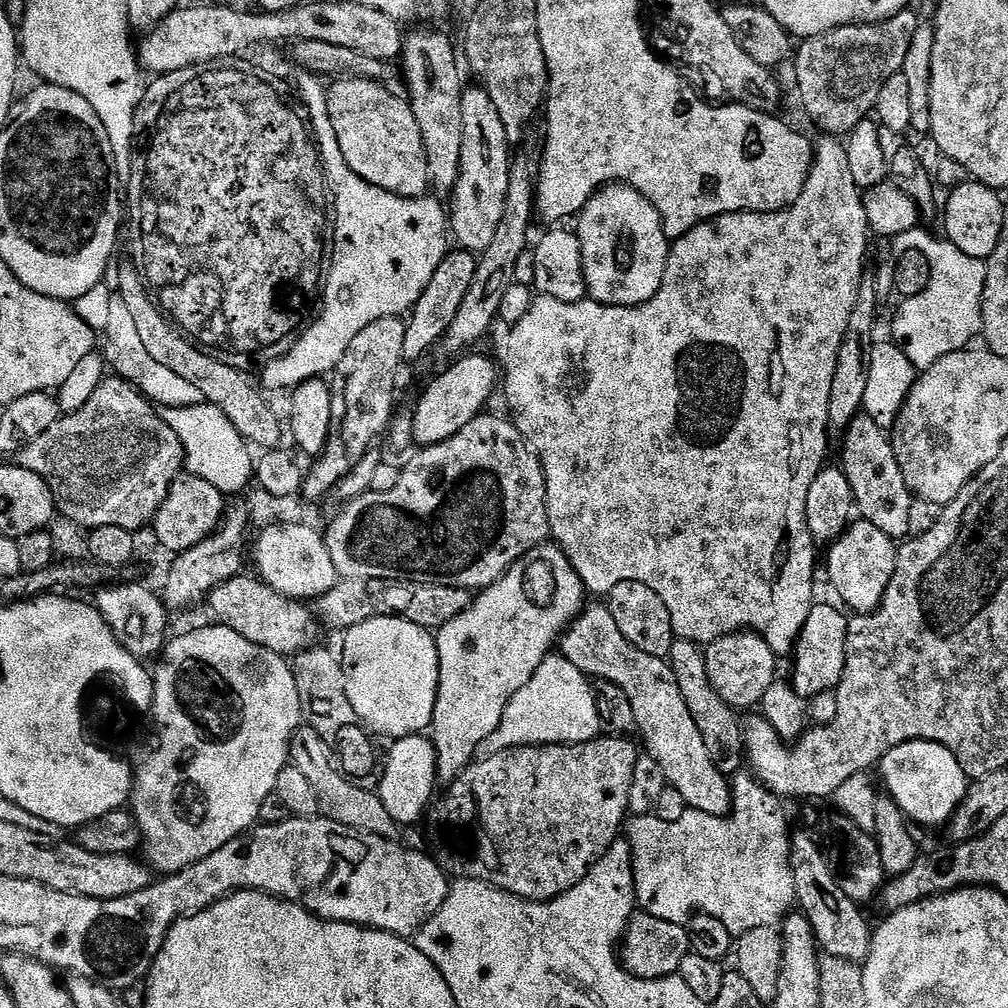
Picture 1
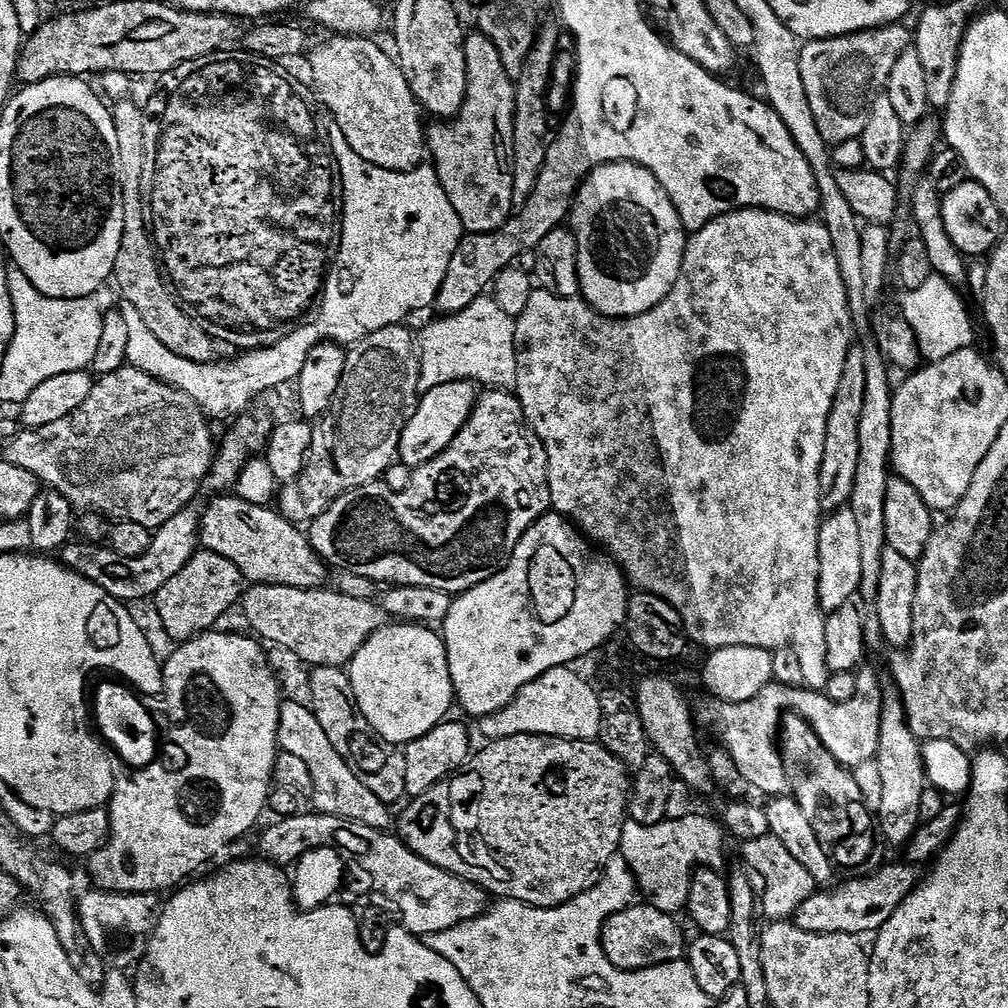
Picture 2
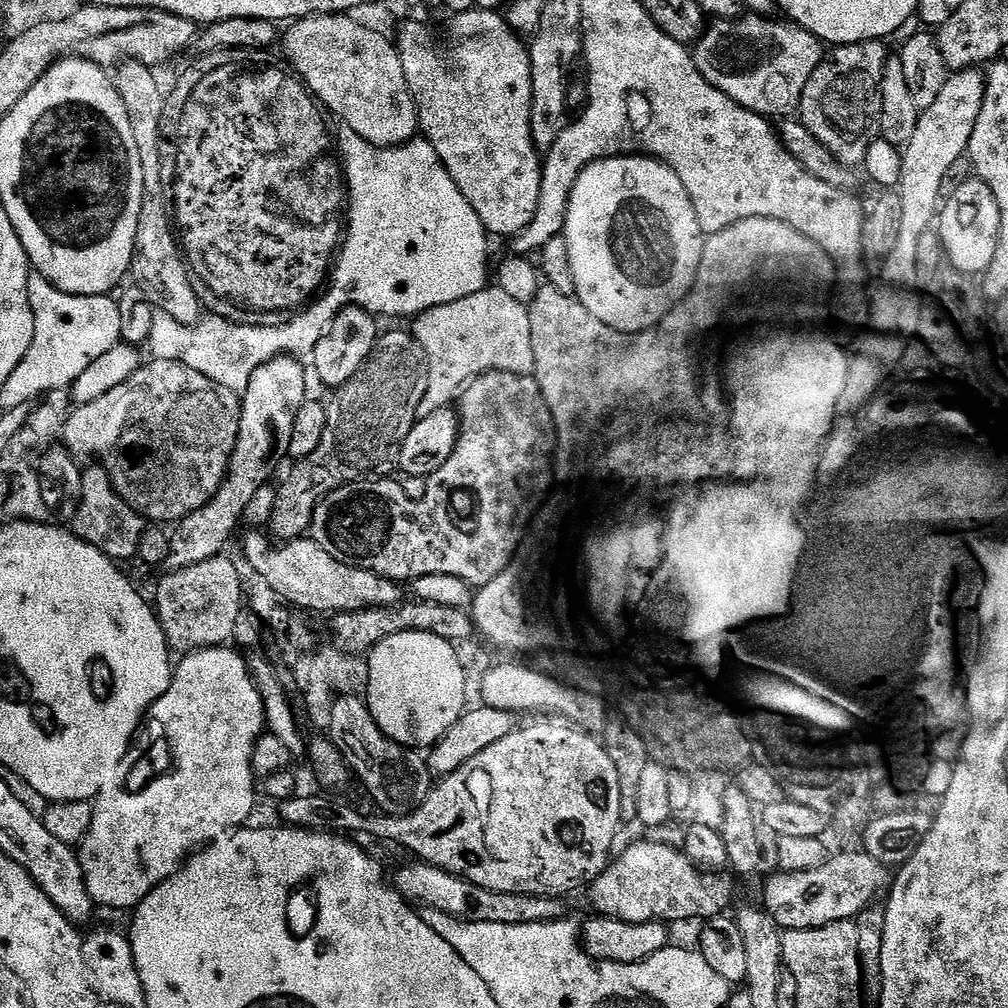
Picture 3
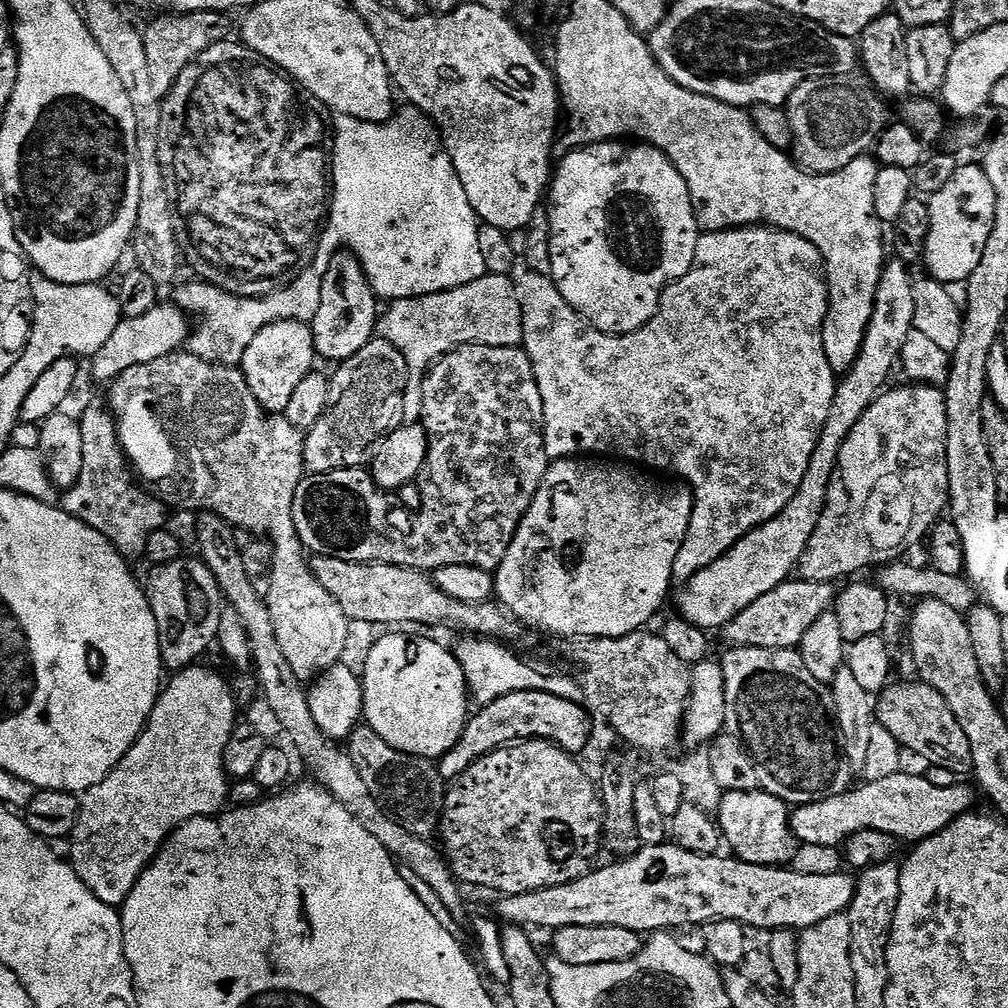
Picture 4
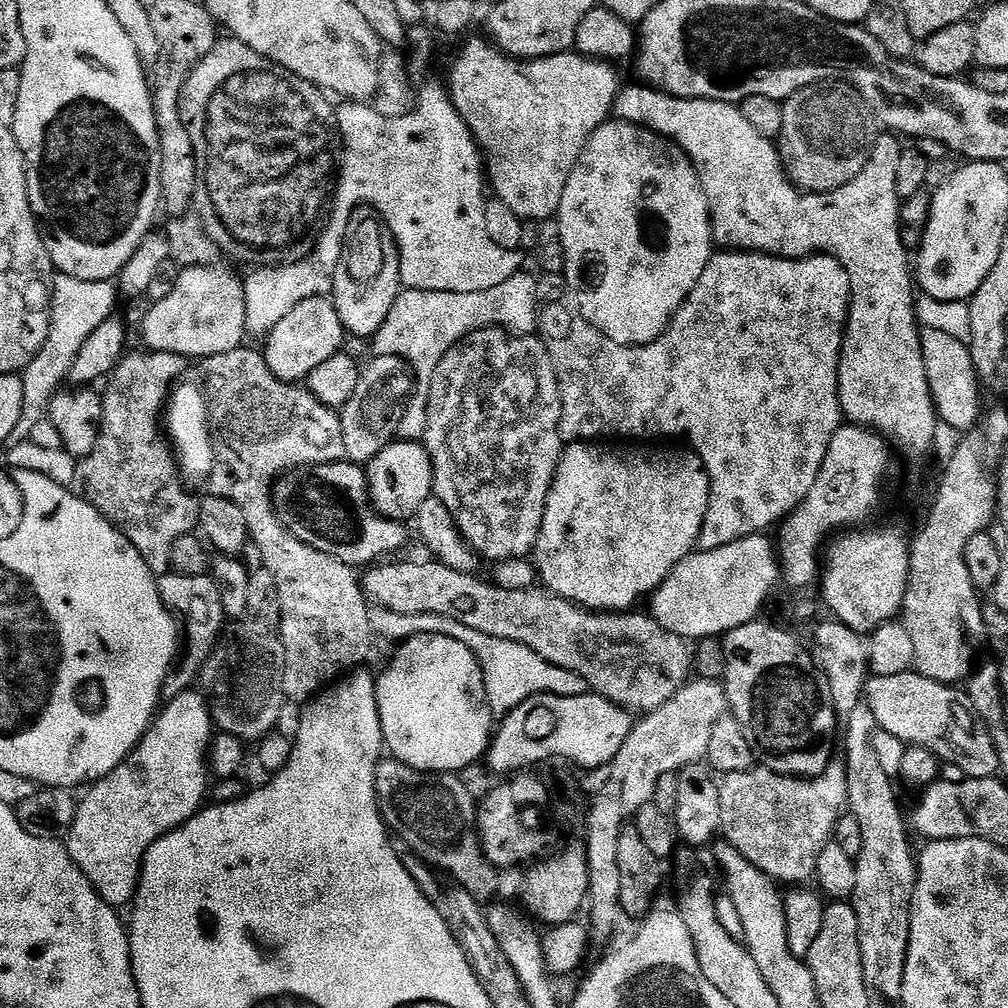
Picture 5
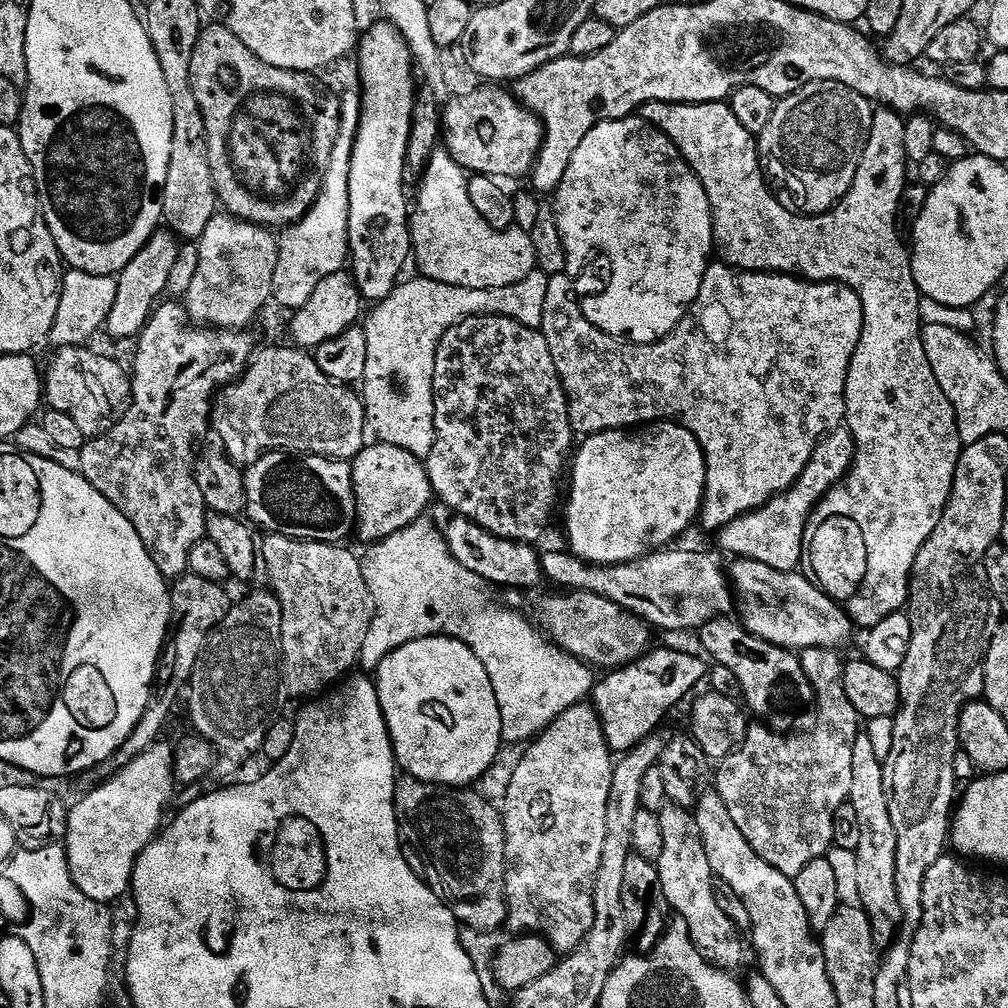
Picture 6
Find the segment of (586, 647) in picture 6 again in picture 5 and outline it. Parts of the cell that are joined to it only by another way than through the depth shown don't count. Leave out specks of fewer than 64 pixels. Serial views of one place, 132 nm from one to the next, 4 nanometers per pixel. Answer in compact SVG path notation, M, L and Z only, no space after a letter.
M392 562L369 567L365 571L368 573L363 573L363 591L373 605L380 604L376 606L403 616L438 614L446 618L454 618L462 622L464 626L470 626L472 630L482 630L484 634L506 638L522 646L530 646L530 650L546 658L546 662L562 670L570 670L578 674L578 678L585 680L589 689L596 695L604 696L610 702L620 705L621 708L629 709L633 713L647 714L655 708L661 708L679 688L689 683L690 673L694 668L694 652L689 641L666 630L666 626L658 623L651 614L644 613L643 616L640 610L593 612L591 608L581 608L580 605L540 586L533 586L526 590L506 590L487 579L479 580L479 575L450 570L450 566L439 562L431 562L432 564L388 563Z

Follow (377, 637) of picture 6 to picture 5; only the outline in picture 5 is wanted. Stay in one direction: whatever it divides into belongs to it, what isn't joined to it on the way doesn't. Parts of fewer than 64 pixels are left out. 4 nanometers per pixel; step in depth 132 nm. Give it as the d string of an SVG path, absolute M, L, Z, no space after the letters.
M380 610L372 616L372 626L377 637L385 636L388 640L403 642L411 636L419 636L426 632L442 634L446 638L454 638L462 642L478 658L480 669L486 682L486 694L488 704L492 707L492 715L503 718L510 710L514 710L523 700L538 694L554 694L555 696L581 696L589 691L585 680L578 678L570 670L562 670L546 658L542 658L530 646L522 646L518 642L510 642L506 638L498 638L490 634L484 634L482 630L472 630L470 626L464 626L454 618L446 618L438 614L418 614L417 616L403 616L397 612Z

